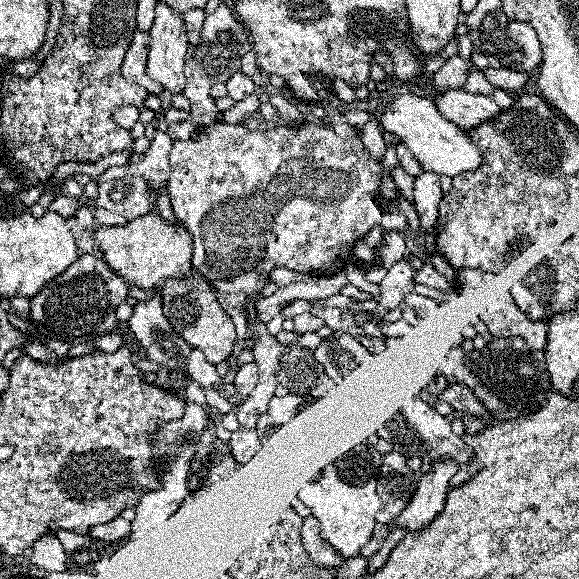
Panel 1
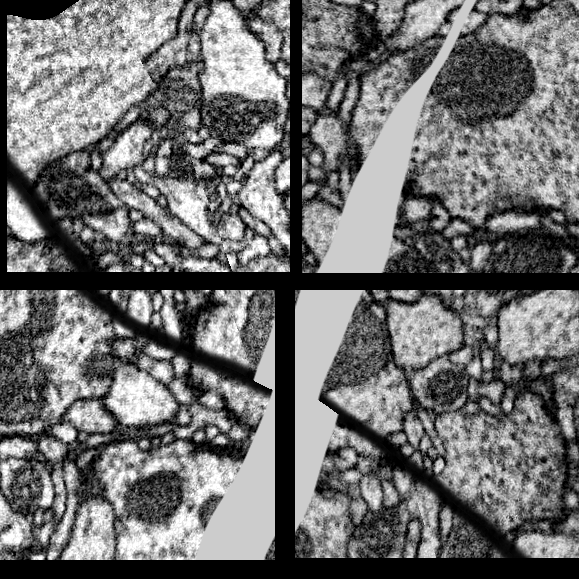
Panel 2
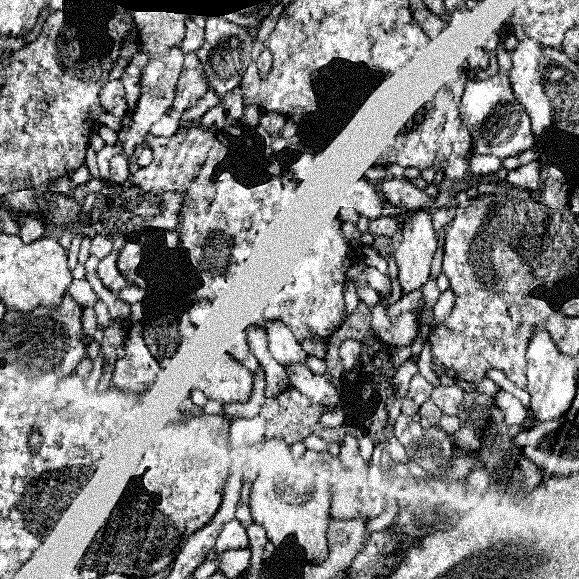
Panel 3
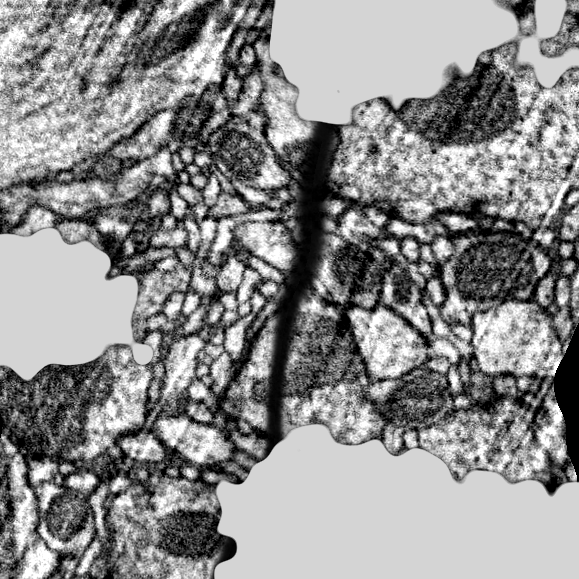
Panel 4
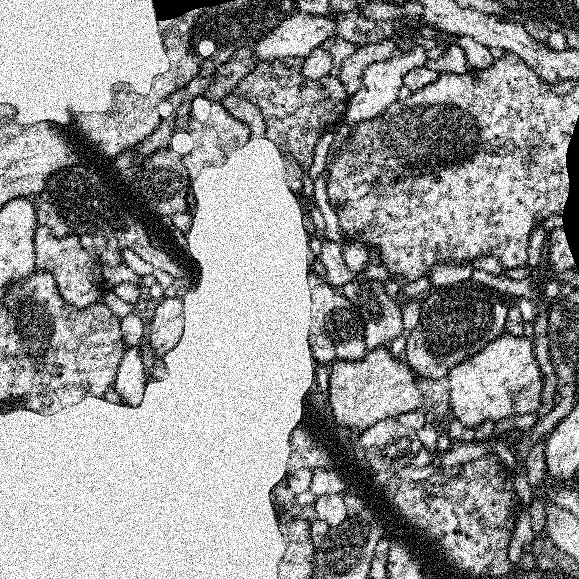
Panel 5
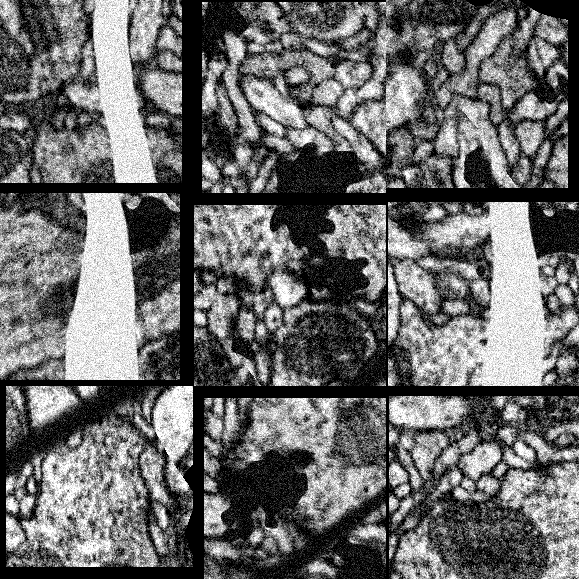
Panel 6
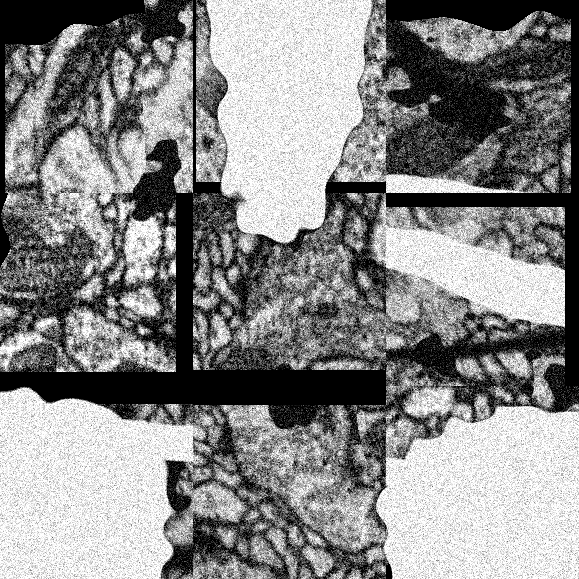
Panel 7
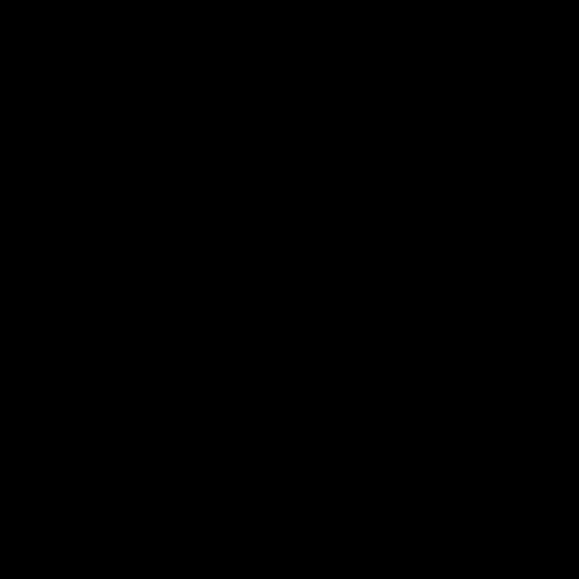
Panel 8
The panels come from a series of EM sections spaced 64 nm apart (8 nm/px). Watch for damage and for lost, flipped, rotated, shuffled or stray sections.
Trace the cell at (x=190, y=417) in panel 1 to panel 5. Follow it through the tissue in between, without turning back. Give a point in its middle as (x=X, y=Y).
(x=381, y=81)

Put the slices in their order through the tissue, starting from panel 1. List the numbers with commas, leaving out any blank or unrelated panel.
1, 5, 2, 4, 6, 3, 7

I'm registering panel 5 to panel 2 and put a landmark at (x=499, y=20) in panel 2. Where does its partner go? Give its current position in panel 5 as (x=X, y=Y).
(x=450, y=77)

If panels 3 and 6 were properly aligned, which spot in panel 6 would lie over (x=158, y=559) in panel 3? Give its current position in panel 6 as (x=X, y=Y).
(x=444, y=512)

